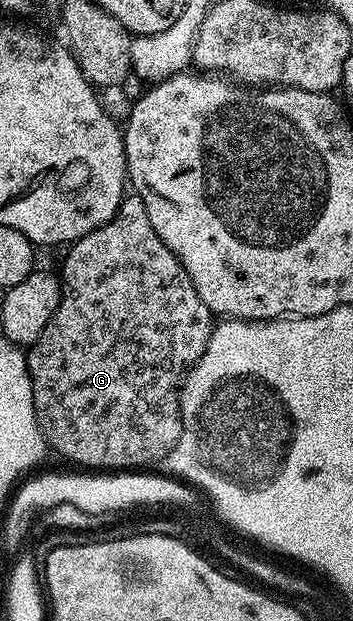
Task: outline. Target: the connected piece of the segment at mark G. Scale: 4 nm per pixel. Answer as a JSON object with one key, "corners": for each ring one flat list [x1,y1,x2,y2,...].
{"corners":[[139,197,122,198,115,216,111,216,107,224,87,232,87,236,72,243,68,250,69,255,66,256,61,270,59,269,63,287,59,308,55,308,55,316,47,320,47,328,43,328,39,340,35,340,35,344,27,350,35,416,41,429,41,435,45,437,46,447,52,453,54,450,55,453,62,454,69,462,78,462,81,465,78,467,96,468,101,472,125,472,130,468,148,467,145,466,148,462,160,463,173,449,173,445,181,440,183,433,183,415,179,397,181,383,189,367,194,366,203,356,215,325,215,316,207,308,207,304,199,300,199,292,195,292,195,284,191,284,191,276,187,276,183,264,171,252,171,248,167,248,167,244,159,240,155,228,151,228,147,208]]}

